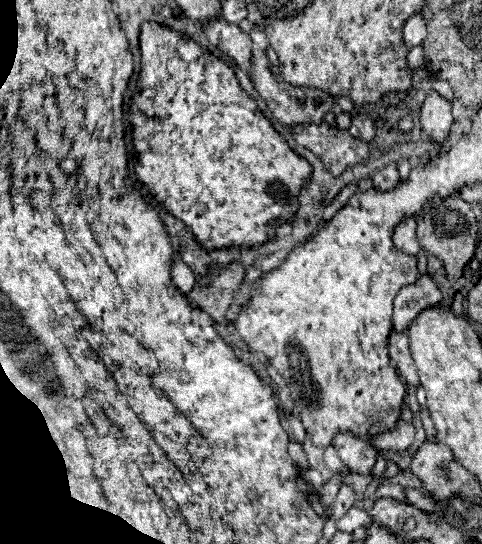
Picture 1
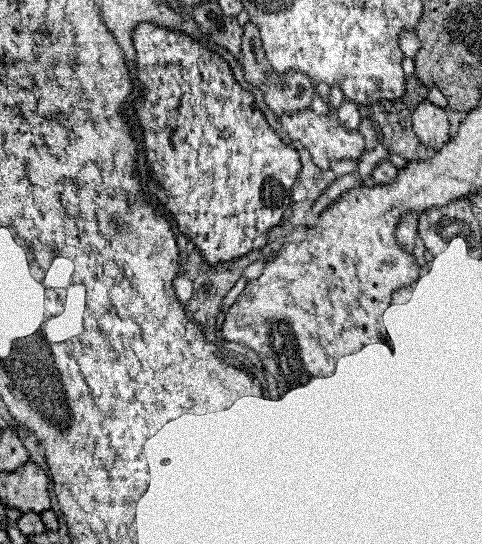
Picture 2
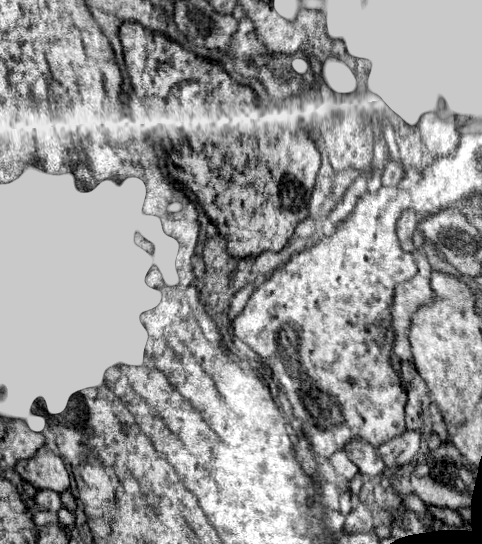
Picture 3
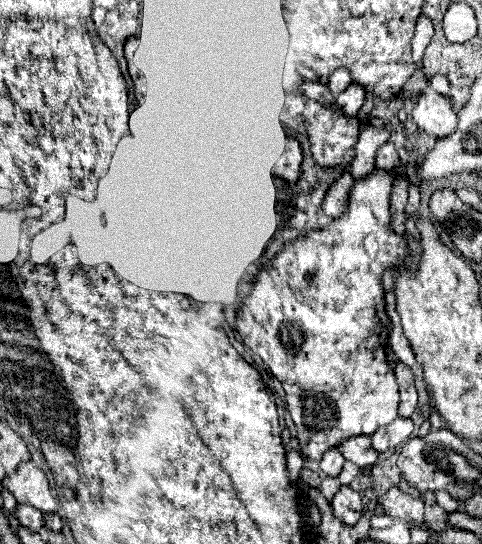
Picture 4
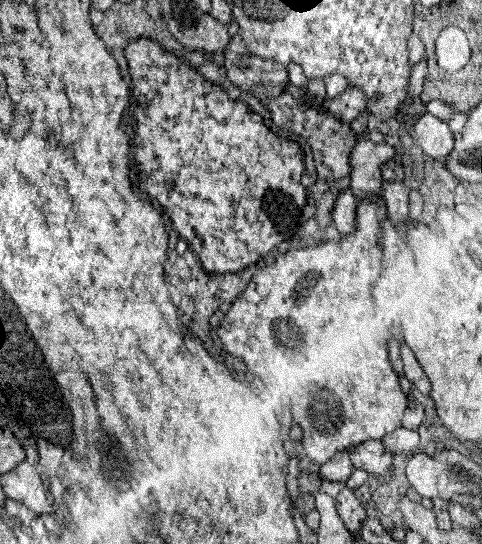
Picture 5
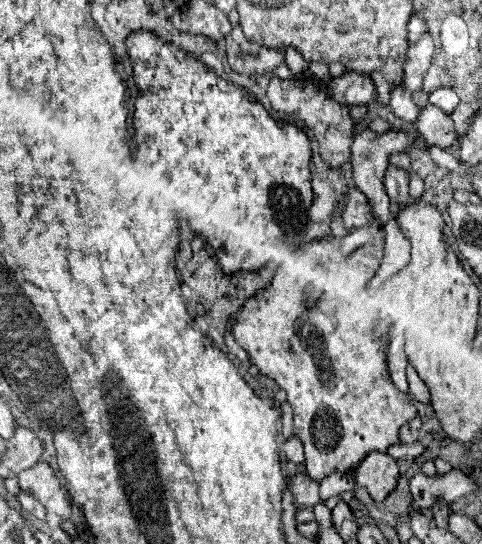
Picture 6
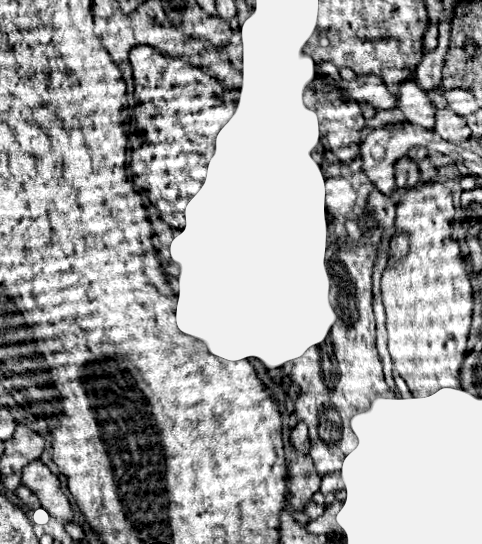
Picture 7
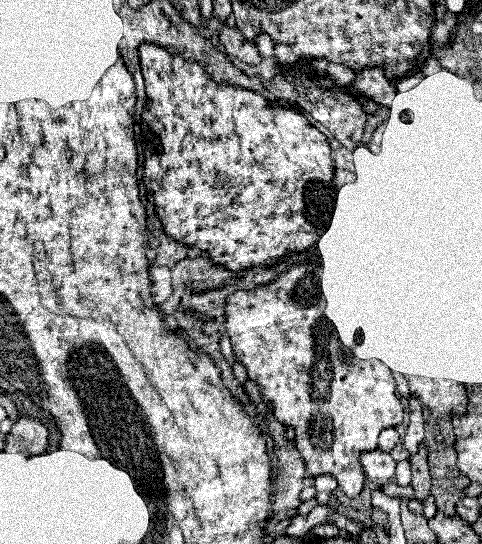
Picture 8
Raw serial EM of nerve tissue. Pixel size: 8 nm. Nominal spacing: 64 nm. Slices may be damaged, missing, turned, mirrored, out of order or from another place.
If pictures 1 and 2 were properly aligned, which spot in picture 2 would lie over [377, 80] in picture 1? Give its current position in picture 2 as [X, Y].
[365, 79]

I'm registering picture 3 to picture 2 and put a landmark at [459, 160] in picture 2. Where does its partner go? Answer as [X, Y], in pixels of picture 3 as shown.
[457, 164]

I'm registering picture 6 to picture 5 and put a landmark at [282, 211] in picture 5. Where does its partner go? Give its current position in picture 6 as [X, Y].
[283, 201]

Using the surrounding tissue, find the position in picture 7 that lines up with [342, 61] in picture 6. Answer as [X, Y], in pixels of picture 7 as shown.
[352, 69]

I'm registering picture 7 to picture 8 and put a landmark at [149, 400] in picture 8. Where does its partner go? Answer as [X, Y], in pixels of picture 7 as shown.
[168, 397]

